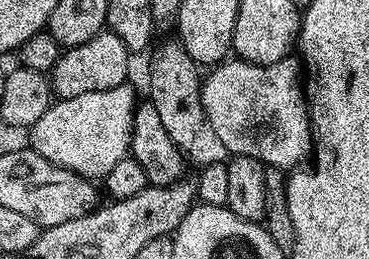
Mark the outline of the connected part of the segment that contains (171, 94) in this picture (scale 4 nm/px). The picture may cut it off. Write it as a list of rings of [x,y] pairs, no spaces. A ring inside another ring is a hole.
[[[174,40],[159,50],[158,56],[150,66],[148,100],[154,105],[161,122],[164,123],[164,132],[168,134],[172,144],[178,146],[182,152],[188,151],[189,146],[197,140],[198,133],[204,130],[206,114],[202,108],[202,80],[203,75],[198,63]]]

